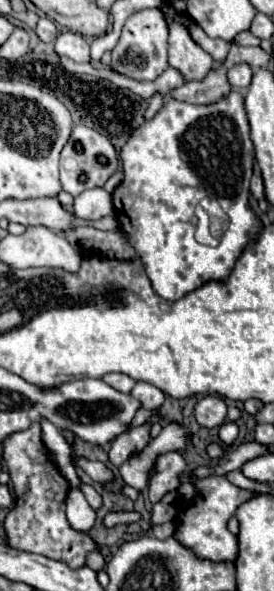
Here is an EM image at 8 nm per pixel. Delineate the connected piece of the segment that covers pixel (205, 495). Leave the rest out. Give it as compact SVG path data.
M207 477L195 483L195 495L191 501L181 501L181 507L177 509L175 521L175 533L173 537L187 549L191 549L199 559L209 561L235 561L239 547L237 537L227 529L229 519L235 515L235 511L249 499L255 497L255 491L239 489L235 487L227 477Z

